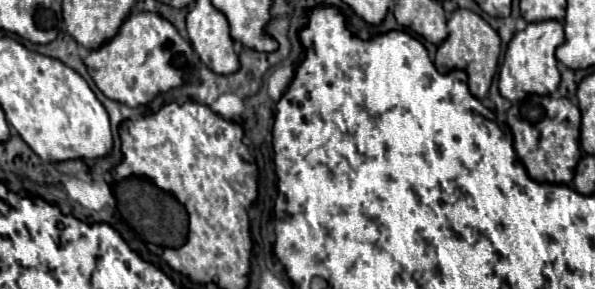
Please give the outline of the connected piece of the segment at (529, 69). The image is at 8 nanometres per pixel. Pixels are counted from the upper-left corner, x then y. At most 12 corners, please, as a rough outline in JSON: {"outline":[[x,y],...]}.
{"outline":[[557,20],[517,32],[499,70],[507,100],[553,94],[555,48],[565,42]]}

